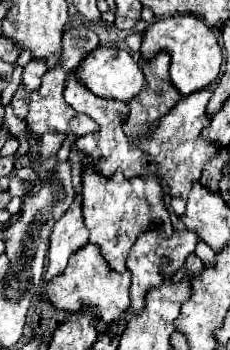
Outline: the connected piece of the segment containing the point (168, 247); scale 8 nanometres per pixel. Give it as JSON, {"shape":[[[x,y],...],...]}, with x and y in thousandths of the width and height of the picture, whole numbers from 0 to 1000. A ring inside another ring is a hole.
{"shape":[[[687,654],[635,660],[600,677],[600,689],[583,694],[565,729],[557,729],[557,774],[574,780],[574,814],[565,814],[565,877],[557,877],[557,900],[591,900],[609,889],[626,889],[626,854],[635,837],[661,820],[687,820],[696,809],[730,803],[800,751],[809,734],[843,723],[861,694],[861,671],[843,660],[757,660],[748,677],[713,677]]]}

